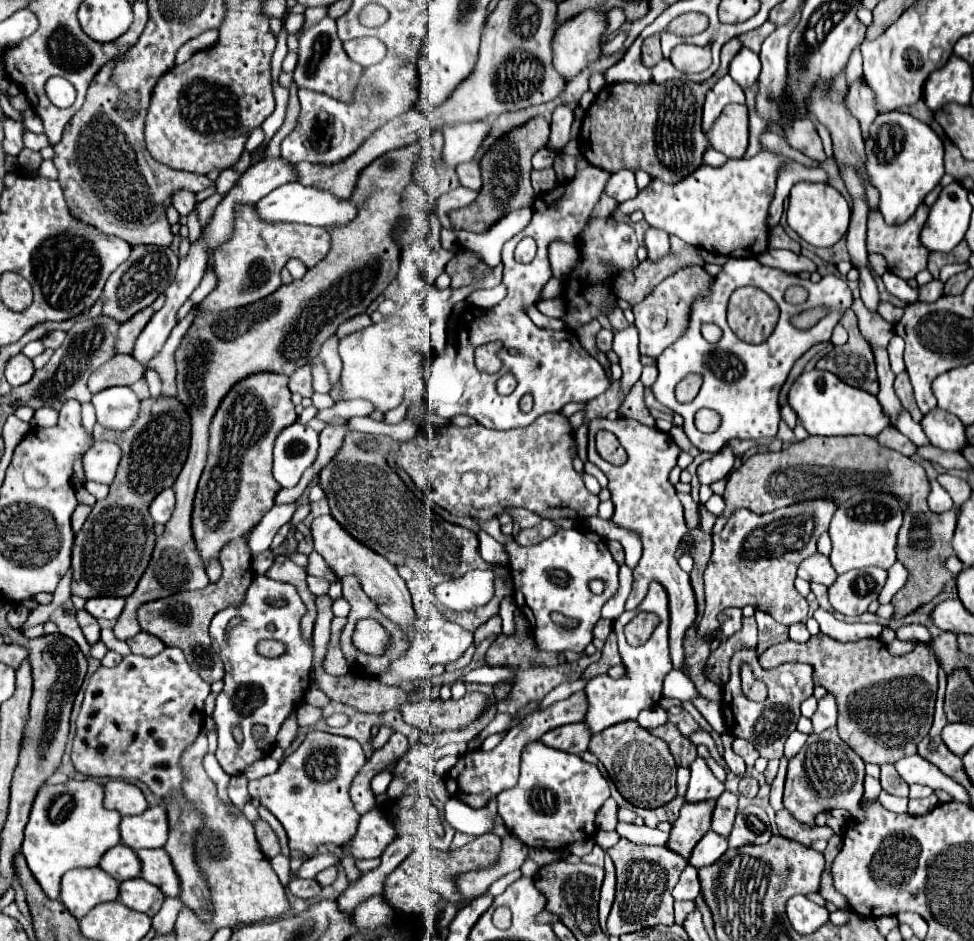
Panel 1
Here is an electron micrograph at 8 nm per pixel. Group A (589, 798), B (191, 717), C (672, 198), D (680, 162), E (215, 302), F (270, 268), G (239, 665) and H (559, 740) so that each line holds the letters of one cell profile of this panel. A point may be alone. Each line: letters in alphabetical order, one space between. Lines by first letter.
A
B
C
D
E F
G
H

